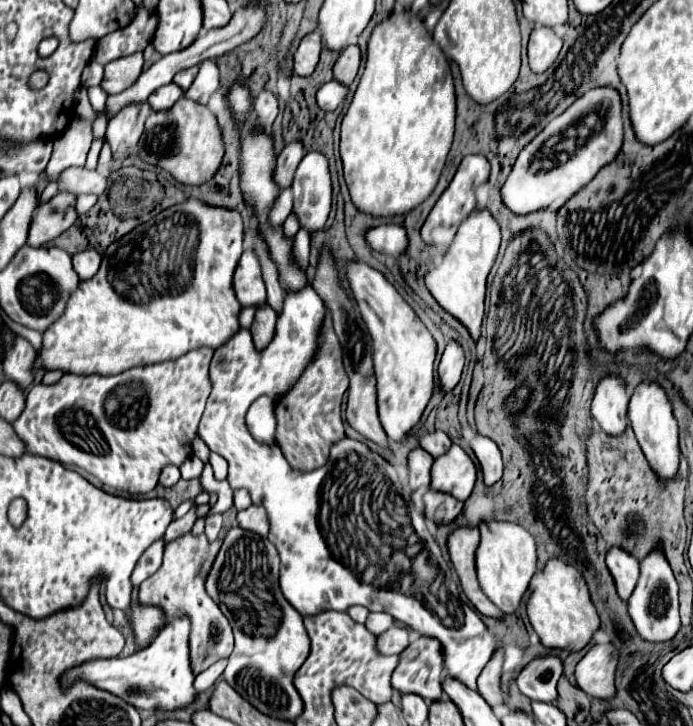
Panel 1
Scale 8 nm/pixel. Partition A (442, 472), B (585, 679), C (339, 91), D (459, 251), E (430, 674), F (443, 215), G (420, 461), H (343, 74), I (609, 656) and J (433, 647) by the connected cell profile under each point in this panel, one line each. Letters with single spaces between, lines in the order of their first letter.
A
B I
C
D
E J
F
G
H

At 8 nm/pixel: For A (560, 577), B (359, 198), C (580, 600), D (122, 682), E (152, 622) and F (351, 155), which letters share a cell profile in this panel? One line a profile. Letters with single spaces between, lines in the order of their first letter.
A C
B F
D
E

